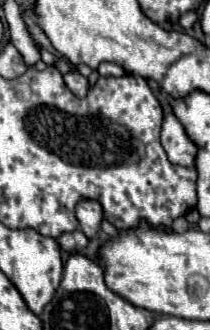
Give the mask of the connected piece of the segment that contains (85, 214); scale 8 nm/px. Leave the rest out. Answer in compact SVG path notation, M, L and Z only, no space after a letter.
M81 201L77 205L77 219L79 219L79 229L89 239L93 239L101 231L101 223L105 219L101 203L99 201Z

